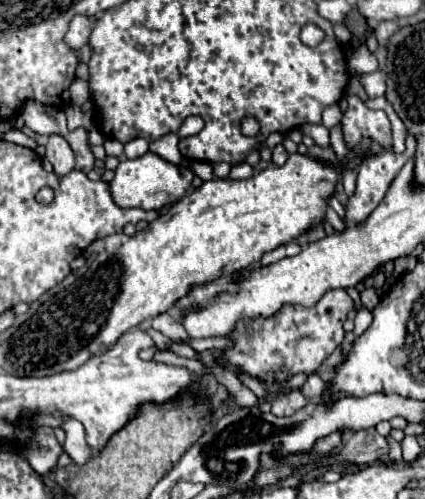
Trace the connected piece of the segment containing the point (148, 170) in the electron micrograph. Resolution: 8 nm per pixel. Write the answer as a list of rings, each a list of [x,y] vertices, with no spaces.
[[[147,152],[135,160],[123,158],[115,168],[115,178],[111,180],[111,196],[119,208],[143,208],[143,210],[161,210],[173,206],[181,200],[193,184],[193,170],[185,166],[171,164],[161,156]]]

